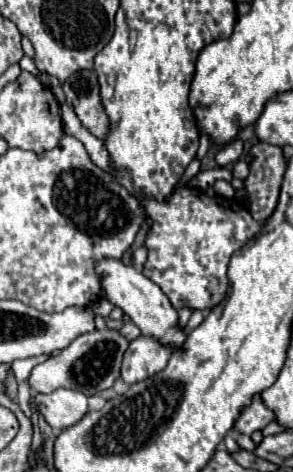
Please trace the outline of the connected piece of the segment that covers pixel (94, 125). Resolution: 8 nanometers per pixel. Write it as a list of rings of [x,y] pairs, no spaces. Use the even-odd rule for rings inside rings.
[[[90,69],[78,71],[76,75],[68,77],[62,89],[66,93],[68,105],[72,105],[76,117],[84,123],[84,127],[104,141],[108,135],[108,115],[100,103],[100,85],[96,73]]]

